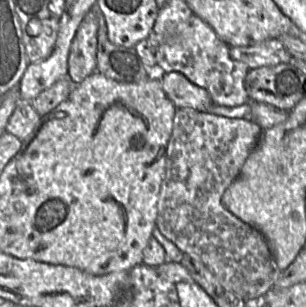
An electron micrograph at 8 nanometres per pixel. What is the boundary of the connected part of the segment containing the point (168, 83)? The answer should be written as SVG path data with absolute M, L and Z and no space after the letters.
M180 72L158 73L162 89L177 108L191 108L200 112L212 105L209 92L193 84Z

